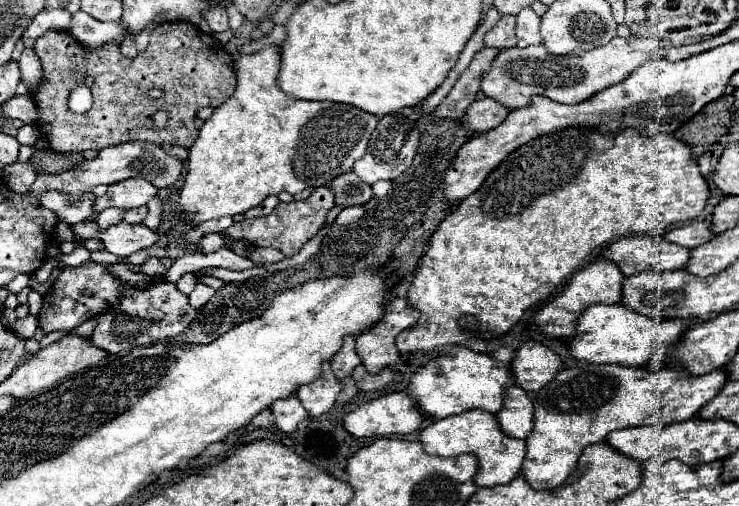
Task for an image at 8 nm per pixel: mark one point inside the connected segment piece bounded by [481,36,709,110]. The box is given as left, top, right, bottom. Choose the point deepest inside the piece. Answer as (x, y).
(516, 74)

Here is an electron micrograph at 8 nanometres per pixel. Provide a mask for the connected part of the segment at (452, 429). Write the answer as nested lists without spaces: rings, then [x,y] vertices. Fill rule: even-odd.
[[[479,408],[437,420],[435,424],[427,426],[421,432],[419,440],[423,442],[427,454],[435,454],[435,456],[459,456],[465,452],[475,454],[479,458],[479,472],[475,476],[475,484],[487,488],[511,482],[521,472],[525,460],[525,440],[507,436],[501,430],[497,418]]]

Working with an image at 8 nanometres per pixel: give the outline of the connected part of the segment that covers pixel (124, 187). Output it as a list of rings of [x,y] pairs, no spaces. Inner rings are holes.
[[[129,178],[129,180],[123,180],[123,182],[111,184],[107,194],[95,200],[95,206],[93,206],[95,216],[91,216],[89,220],[95,220],[99,216],[99,212],[103,212],[105,208],[129,210],[129,208],[145,206],[157,192],[159,190],[143,178]]]

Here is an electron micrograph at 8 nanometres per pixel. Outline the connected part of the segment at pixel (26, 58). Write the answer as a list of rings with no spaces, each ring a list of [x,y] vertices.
[[[25,48],[21,58],[19,58],[19,70],[21,70],[21,76],[23,76],[23,82],[29,86],[29,88],[35,88],[41,80],[41,62],[35,54],[33,48]]]

